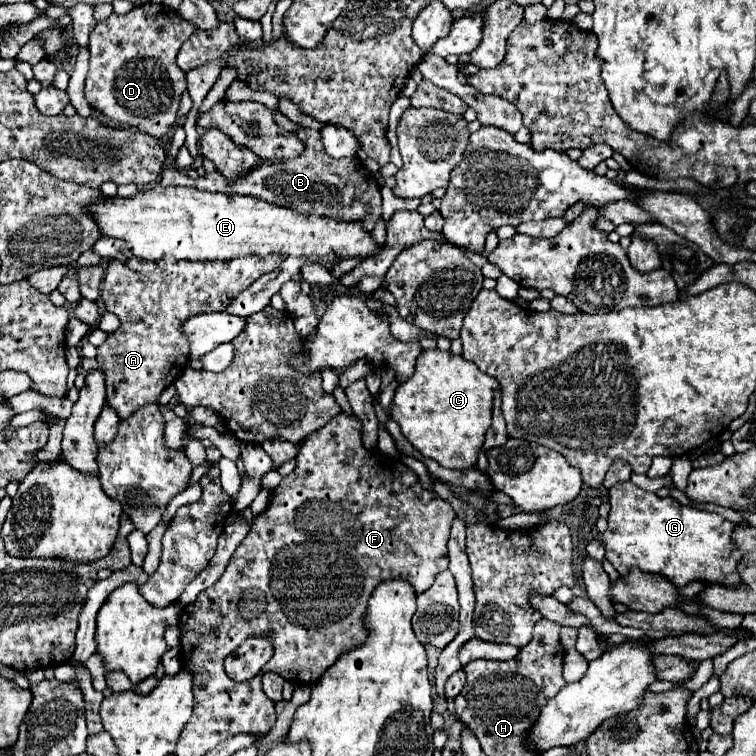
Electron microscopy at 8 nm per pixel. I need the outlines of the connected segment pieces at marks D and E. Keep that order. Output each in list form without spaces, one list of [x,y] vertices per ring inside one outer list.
[[[142,4],[128,14],[110,14],[104,22],[98,22],[90,34],[90,70],[84,84],[84,96],[94,110],[100,110],[108,118],[120,124],[128,124],[150,136],[162,138],[176,126],[176,112],[180,96],[186,90],[186,74],[176,66],[176,54],[180,46],[196,30],[194,24],[180,18],[180,14],[164,4]]]
[[[154,186],[146,190],[138,190],[134,196],[122,198],[102,198],[88,206],[90,216],[100,228],[102,236],[124,240],[130,252],[142,260],[156,262],[162,256],[174,256],[178,260],[230,260],[246,254],[266,256],[266,254],[286,254],[286,256],[320,256],[326,258],[330,252],[338,256],[338,260],[354,258],[354,256],[376,256],[382,246],[376,246],[372,236],[362,230],[360,222],[336,222],[330,218],[322,218],[316,214],[304,216],[294,212],[292,208],[280,208],[276,204],[268,204],[264,200],[256,200],[252,196],[242,194],[222,194],[222,192],[200,192],[188,186]]]

